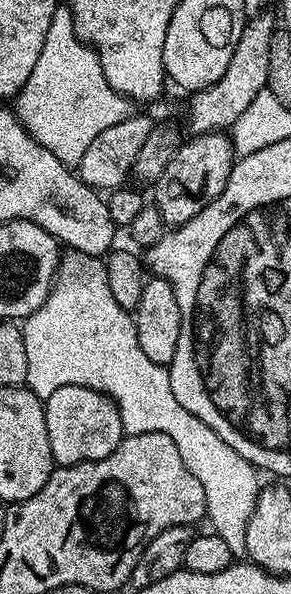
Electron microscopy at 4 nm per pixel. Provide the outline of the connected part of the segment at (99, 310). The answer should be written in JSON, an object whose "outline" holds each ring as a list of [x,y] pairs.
{"outline":[[[67,251],[58,261],[58,275],[40,310],[21,321],[24,351],[28,354],[28,378],[25,387],[43,398],[60,386],[75,384],[105,392],[118,407],[123,433],[138,436],[142,432],[168,434],[184,458],[184,466],[196,474],[204,486],[205,519],[210,520],[213,535],[224,538],[231,557],[246,556],[248,518],[258,501],[259,469],[236,454],[212,426],[204,426],[196,414],[184,410],[172,394],[167,365],[152,362],[140,350],[133,315],[112,298],[108,274],[96,256]]]}

